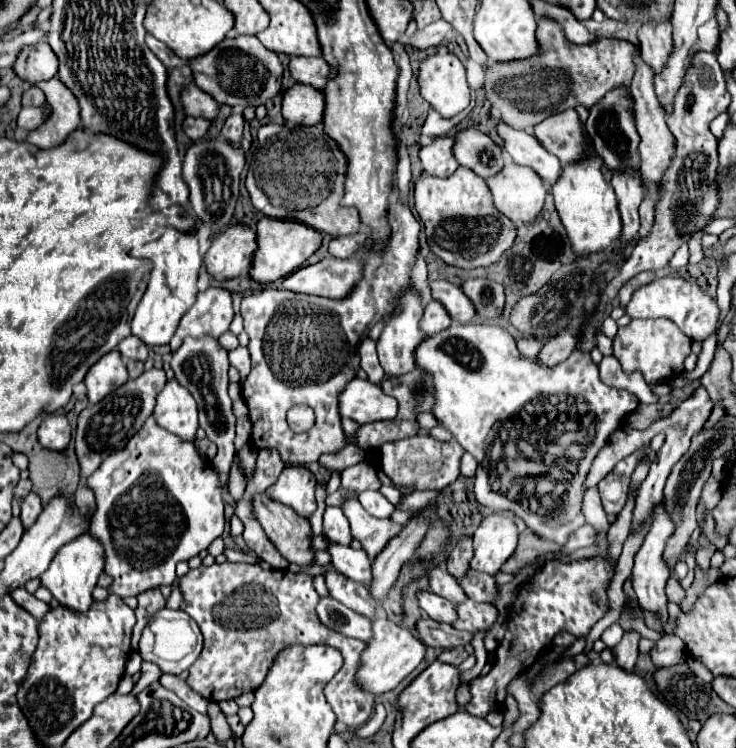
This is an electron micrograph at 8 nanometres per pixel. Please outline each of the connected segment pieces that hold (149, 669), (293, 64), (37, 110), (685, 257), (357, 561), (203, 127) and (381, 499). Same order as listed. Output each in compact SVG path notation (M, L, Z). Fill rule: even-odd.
M143 661L143 665L141 665L141 679L139 679L139 683L135 685L135 693L133 695L137 695L137 693L141 693L147 685L151 685L153 681L159 681L159 677L161 677L161 669L157 667L157 665L153 665L153 663L149 663L149 661Z
M291 57L289 73L297 83L305 83L315 89L323 89L329 67L325 65L323 57Z
M23 107L17 121L19 127L33 131L47 121L47 107Z
M683 245L677 253L675 253L675 257L673 257L673 261L669 263L669 267L671 269L681 269L681 267L685 267L689 263L689 249L687 249L687 245Z
M329 543L329 553L333 559L333 565L339 573L345 577L365 585L367 589L373 583L373 573L371 573L371 559L365 557L363 549L353 549L353 547L343 547L337 543Z
M187 115L187 117L183 119L183 131L185 131L185 135L187 135L189 139L193 139L193 141L201 139L201 137L207 133L209 125L211 125L211 123L209 123L207 119L201 119L201 117L191 117L191 115Z
M363 491L363 493L359 493L359 503L365 507L367 513L371 513L377 519L389 519L397 511L395 505L389 503L381 491Z

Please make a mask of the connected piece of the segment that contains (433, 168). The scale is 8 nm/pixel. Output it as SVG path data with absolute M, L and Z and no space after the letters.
M435 137L429 145L421 147L419 151L419 159L423 165L423 173L427 175L435 175L435 177L449 177L455 173L455 169L459 167L459 163L455 161L451 147L453 147L453 139L449 137Z

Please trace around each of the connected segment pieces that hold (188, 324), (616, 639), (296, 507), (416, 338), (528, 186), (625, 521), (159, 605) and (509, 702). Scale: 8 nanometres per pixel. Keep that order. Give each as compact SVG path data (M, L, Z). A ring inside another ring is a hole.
M209 287L207 291L197 293L197 301L193 309L189 309L169 343L171 351L177 351L185 337L215 337L219 339L225 331L229 331L229 323L233 319L231 295L225 289Z
M616 622L604 631L601 636L601 640L607 645L608 648L612 649L621 641L623 634L623 629Z
M285 465L279 479L265 491L271 501L289 505L297 515L309 519L315 509L315 477L307 467Z
M407 291L399 301L399 305L403 307L403 313L393 317L385 325L377 341L379 361L385 373L391 377L405 375L417 367L415 351L429 337L419 325L423 317L423 307L419 303L419 297Z
M507 163L485 183L491 191L497 211L517 225L533 221L533 217L537 217L543 209L545 187L533 169Z
M639 485L633 487L633 491L631 491L631 495L629 495L629 499L627 499L627 505L623 507L623 511L619 513L619 517L613 521L613 525L611 525L609 531L607 531L607 537L609 537L609 541L613 543L613 545L611 545L611 551L607 551L607 557L609 557L609 559L619 559L619 555L621 555L621 545L623 545L623 541L627 539L627 535L629 535L629 531L631 531L631 517L633 517L631 513L633 513L633 509L635 509L637 491L639 491Z
M149 589L149 593L141 593L137 595L139 599L139 605L135 609L135 615L137 615L137 625L133 629L133 639L131 639L131 647L133 651L139 651L139 637L141 637L141 631L143 627L147 625L147 621L159 611L165 607L165 599L161 595L159 589Z
M507 695L505 699L505 723L503 723L503 729L511 727L511 723L519 717L519 711L517 711L517 701L513 695Z

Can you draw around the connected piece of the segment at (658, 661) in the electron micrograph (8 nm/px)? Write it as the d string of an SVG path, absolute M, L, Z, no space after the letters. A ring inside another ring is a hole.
M667 635L667 637L661 637L659 641L655 641L655 647L651 649L649 655L651 655L651 661L657 669L677 665L687 659L685 645L679 643L679 639L675 635Z

